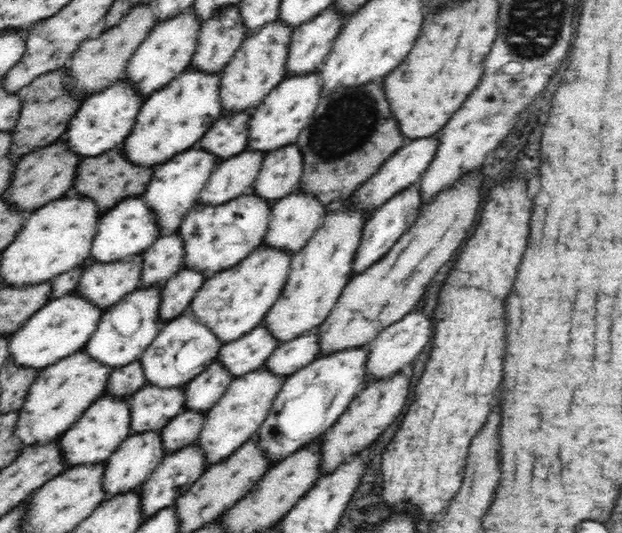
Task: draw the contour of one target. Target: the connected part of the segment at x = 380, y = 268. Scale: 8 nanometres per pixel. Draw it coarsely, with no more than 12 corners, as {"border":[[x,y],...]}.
{"border":[[481,168],[420,208],[351,277],[320,355],[364,347],[416,309],[481,207]]}

